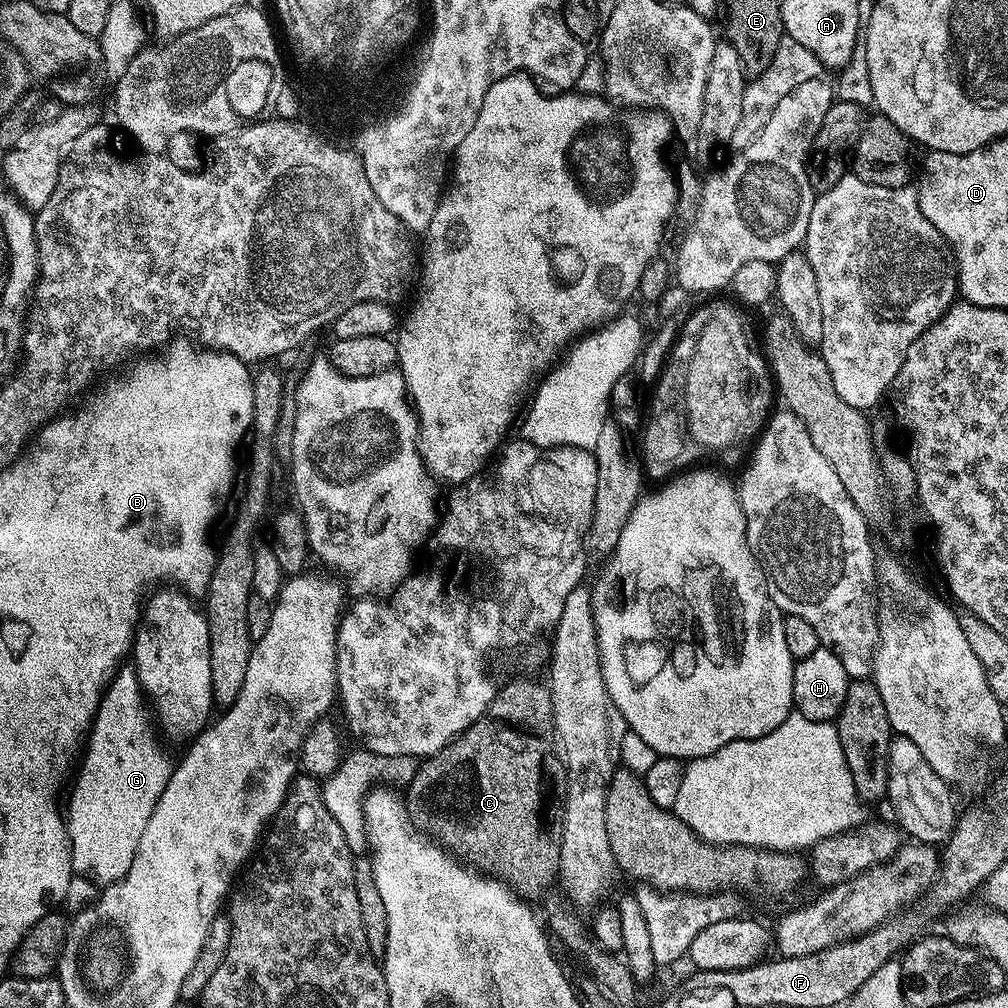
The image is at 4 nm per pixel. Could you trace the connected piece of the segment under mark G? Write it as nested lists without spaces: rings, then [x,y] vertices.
[[[121,667],[111,678],[106,691],[101,695],[100,708],[86,736],[83,749],[84,761],[80,764],[80,773],[72,784],[72,793],[66,800],[66,827],[68,829],[68,849],[72,851],[72,871],[93,881],[97,886],[107,886],[122,879],[134,862],[138,842],[142,842],[142,833],[166,782],[170,782],[173,761],[168,761],[160,740],[156,737],[156,728],[148,721],[150,708],[140,679],[131,667]]]

